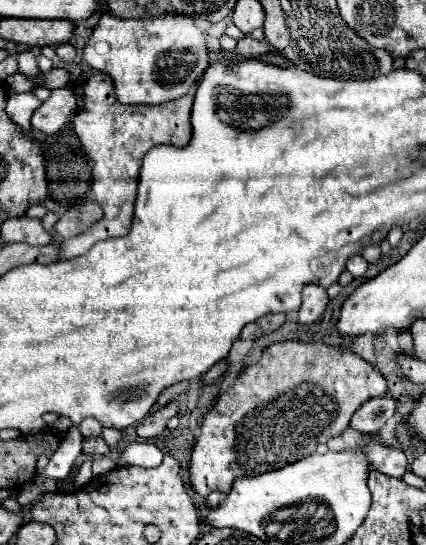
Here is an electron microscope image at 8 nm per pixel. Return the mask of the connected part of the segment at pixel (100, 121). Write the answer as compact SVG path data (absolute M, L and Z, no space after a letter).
M89 82L83 86L83 100L81 100L81 108L79 112L73 116L71 126L75 136L79 138L87 160L91 164L91 190L93 196L97 200L97 204L103 208L103 218L99 222L95 222L87 232L83 232L79 238L71 238L69 242L63 240L61 244L61 258L77 258L83 256L95 242L99 240L107 240L107 238L117 238L117 236L127 236L127 232L131 230L131 220L133 220L133 202L137 196L137 178L139 178L139 168L141 168L141 160L147 154L149 148L157 146L157 144L173 144L173 146L187 146L191 140L191 104L193 104L193 94L195 88L191 88L191 92L179 100L171 100L167 104L159 104L159 106L125 106L119 104L119 100L115 100L113 94L101 96L99 100L89 100Z

